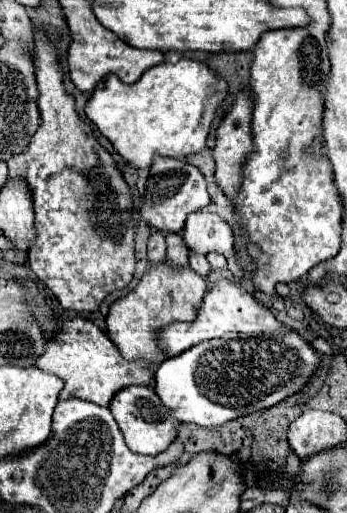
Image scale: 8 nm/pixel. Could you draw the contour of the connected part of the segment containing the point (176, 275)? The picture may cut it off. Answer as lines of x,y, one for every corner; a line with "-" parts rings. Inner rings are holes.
160,263
158,267
152,265
150,271
136,285
136,289
110,307
106,317
106,335
110,337
110,341
114,341
118,351
122,351
124,359
144,361
146,367
154,369
166,355
158,347
158,331
164,325
168,327
176,321
194,321
204,293
206,281
192,269
172,269
166,263

